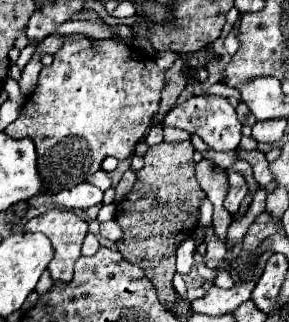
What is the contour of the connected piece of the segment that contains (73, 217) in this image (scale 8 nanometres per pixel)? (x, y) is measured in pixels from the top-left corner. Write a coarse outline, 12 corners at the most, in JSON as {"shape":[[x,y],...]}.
{"shape":[[47,210],[25,224],[43,232],[55,282],[71,282],[87,236],[73,210]]}

